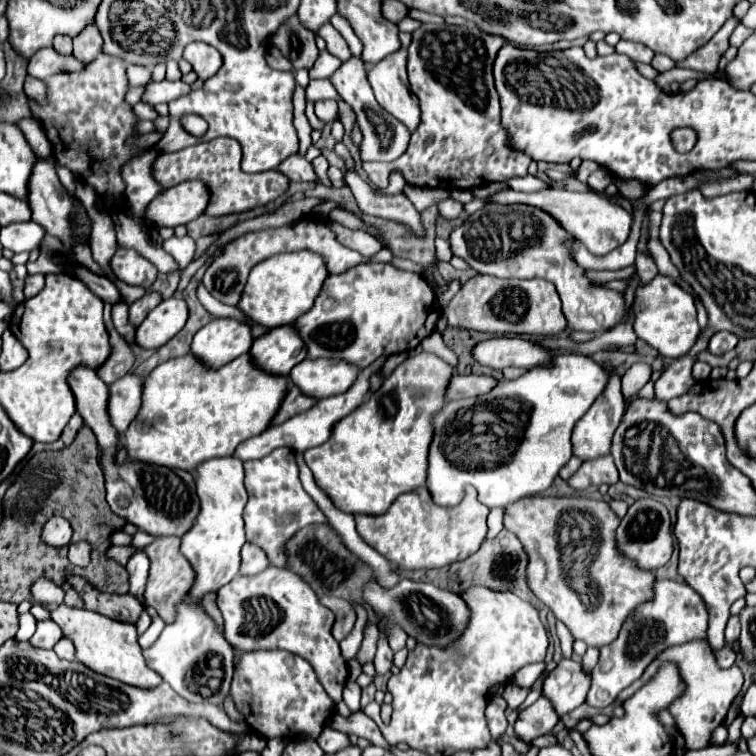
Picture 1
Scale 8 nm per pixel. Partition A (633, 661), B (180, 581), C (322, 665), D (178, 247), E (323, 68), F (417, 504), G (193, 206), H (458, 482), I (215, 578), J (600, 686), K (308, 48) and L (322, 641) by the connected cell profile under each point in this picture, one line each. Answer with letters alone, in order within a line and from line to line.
A J
B
C L
D
E
F
G
H
I
K

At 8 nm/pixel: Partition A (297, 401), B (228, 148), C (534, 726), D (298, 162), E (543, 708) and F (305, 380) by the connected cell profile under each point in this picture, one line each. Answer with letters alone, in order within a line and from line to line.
A
B
C E
D
F

